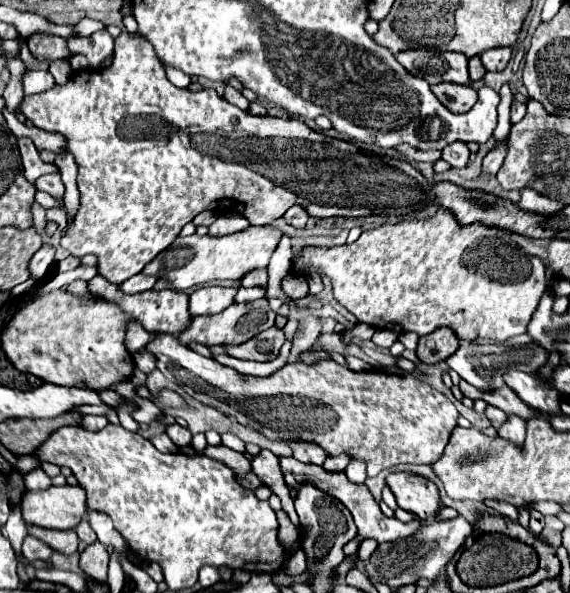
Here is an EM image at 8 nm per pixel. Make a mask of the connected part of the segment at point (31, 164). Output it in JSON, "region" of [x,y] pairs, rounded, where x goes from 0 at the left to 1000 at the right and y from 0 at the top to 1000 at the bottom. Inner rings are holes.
{"region":[[[37,231],[33,234],[33,255],[37,255],[37,272],[40,272],[40,282],[44,282],[44,298],[47,305],[61,305],[68,295],[79,295],[79,292],[104,292],[104,282],[96,275],[75,275],[68,268],[68,258],[58,245],[58,234],[51,231]]]}

